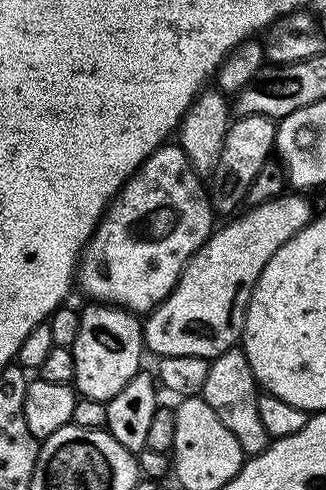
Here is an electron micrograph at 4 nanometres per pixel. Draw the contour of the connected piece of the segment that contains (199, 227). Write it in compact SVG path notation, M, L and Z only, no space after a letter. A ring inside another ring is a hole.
M168 142L156 149L152 155L145 158L140 169L128 181L120 187L120 193L117 194L115 200L108 206L108 211L103 220L100 221L95 232L92 233L91 239L88 240L87 247L84 248L78 265L78 288L81 288L86 295L92 296L93 301L118 308L127 308L129 312L137 314L147 314L152 309L166 299L170 294L170 290L174 290L174 286L178 282L178 278L182 274L182 270L188 264L188 259L203 246L208 237L214 231L214 223L212 224L212 216L214 217L214 209L209 193L206 191L205 181L200 173L192 168L192 164L186 158L186 154L180 148L179 143Z

